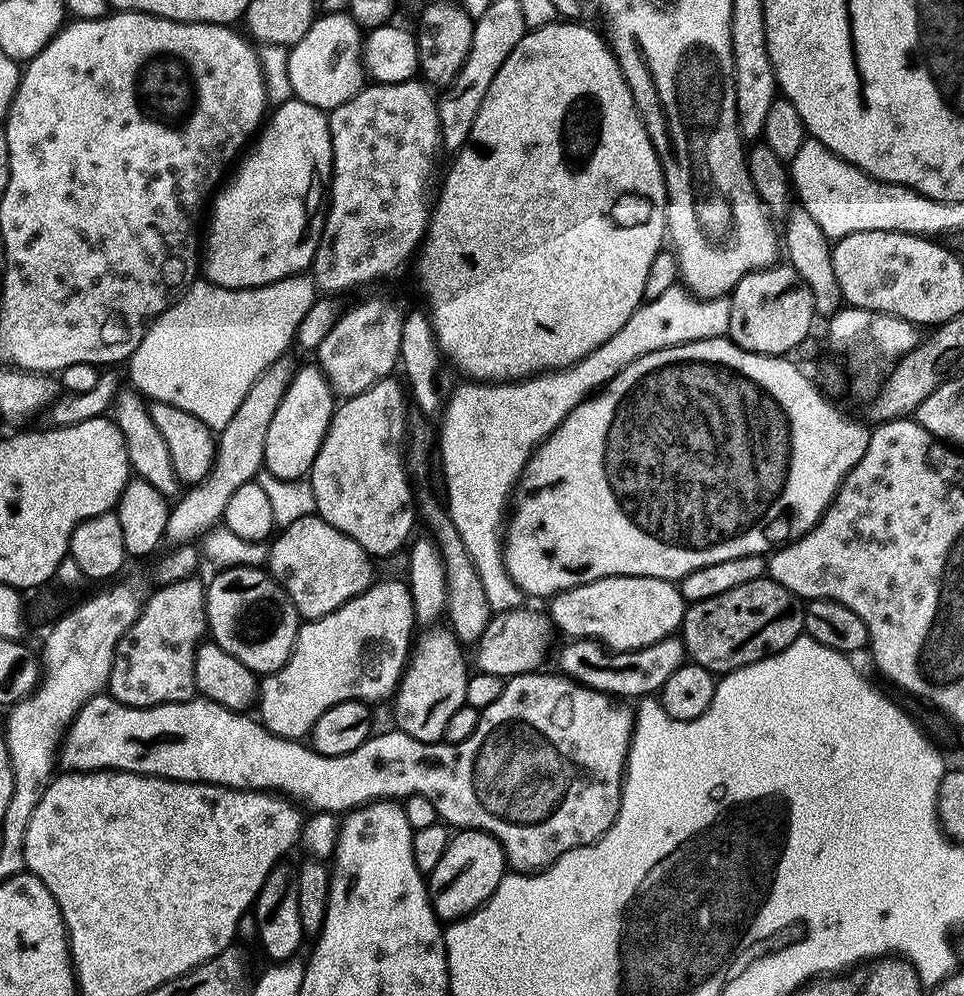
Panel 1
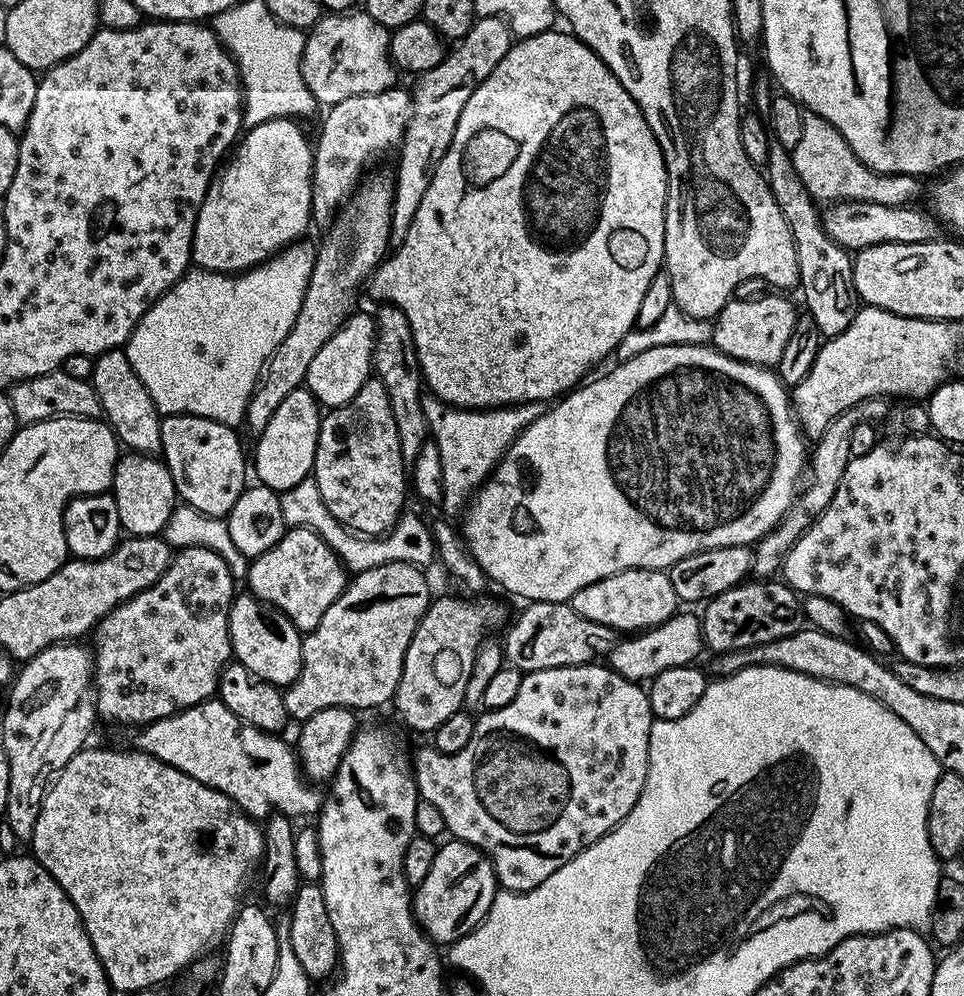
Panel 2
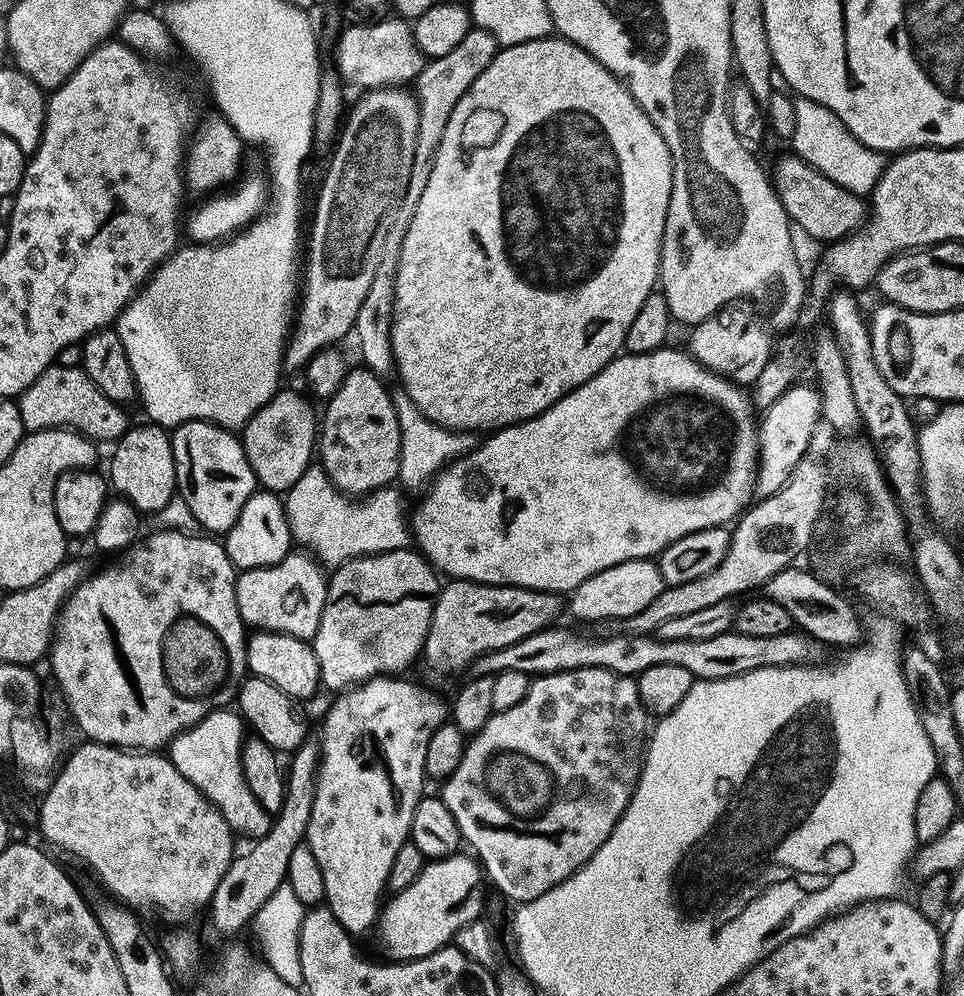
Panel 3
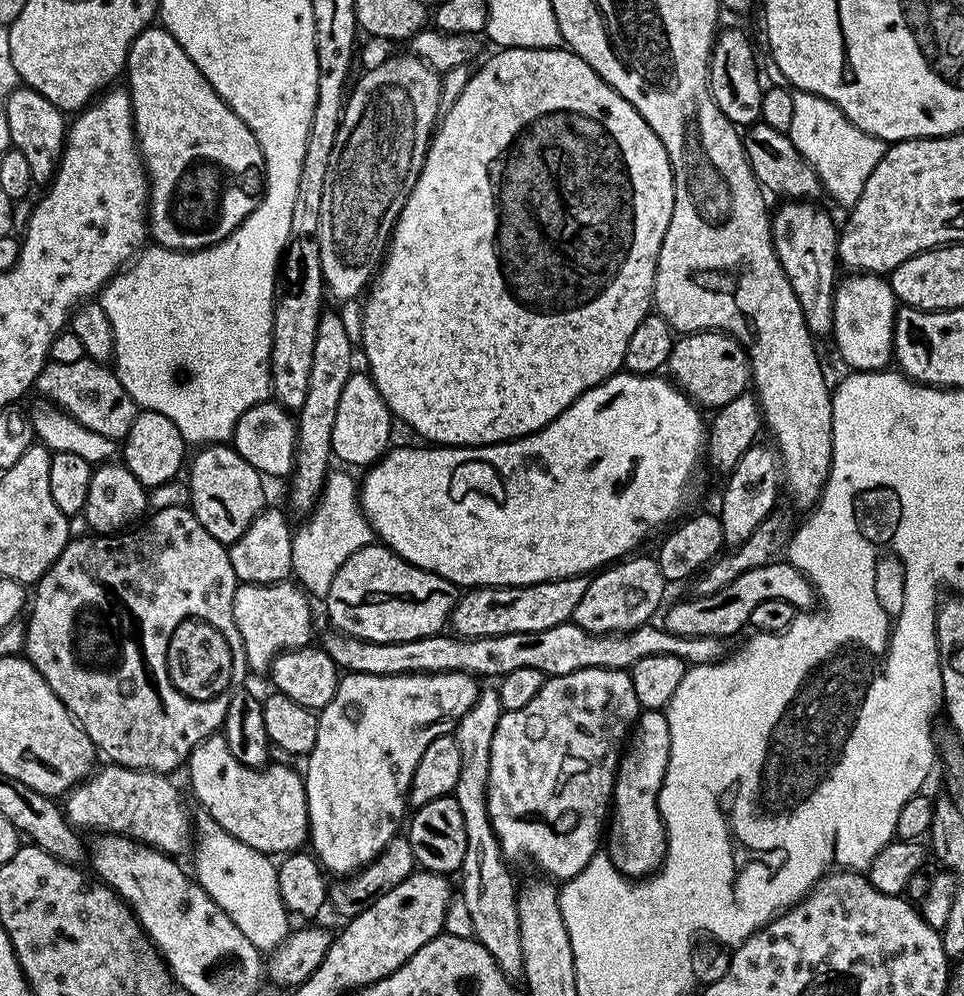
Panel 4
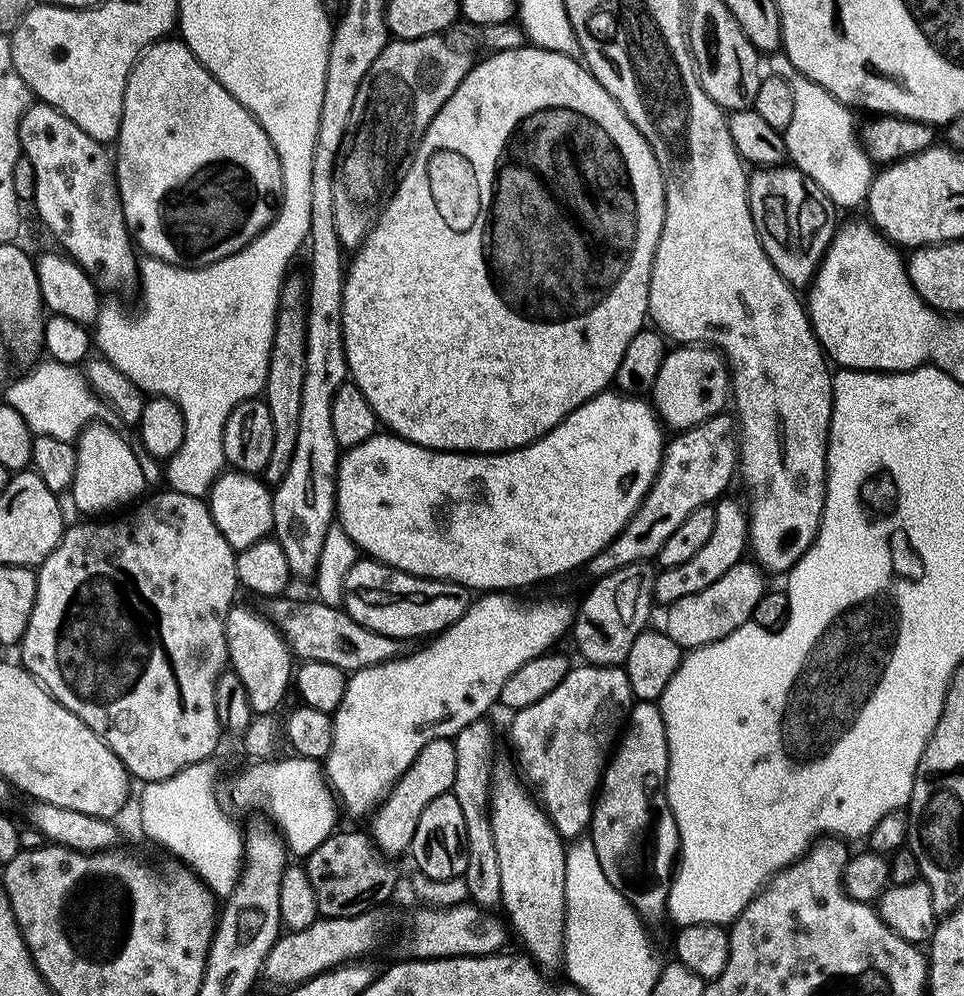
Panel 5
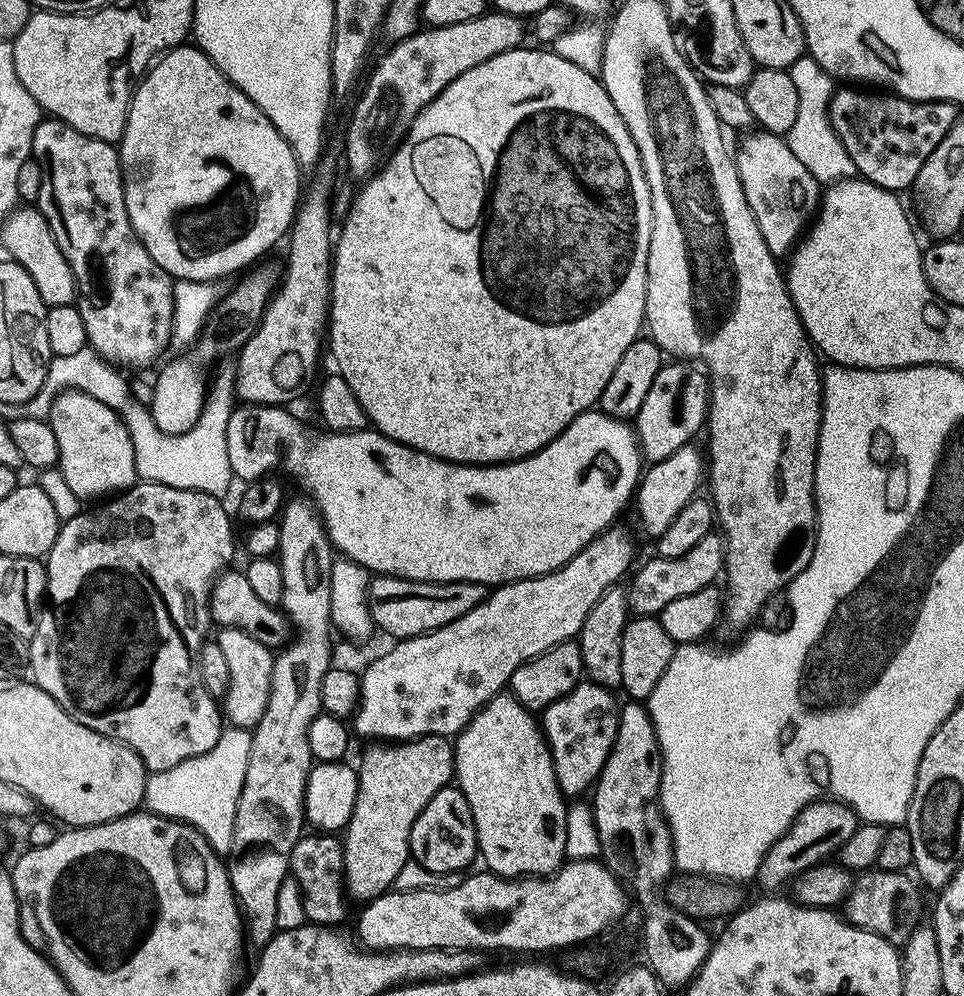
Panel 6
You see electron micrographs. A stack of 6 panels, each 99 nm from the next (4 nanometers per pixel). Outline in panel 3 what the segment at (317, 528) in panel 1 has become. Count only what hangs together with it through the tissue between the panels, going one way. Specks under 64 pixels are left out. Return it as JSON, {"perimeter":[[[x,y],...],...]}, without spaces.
{"perimeter":[[[300,550],[293,551],[274,566],[245,568],[236,577],[240,617],[249,629],[278,632],[281,636],[293,636],[310,642],[316,637],[322,622],[328,581],[325,569],[311,555]]]}

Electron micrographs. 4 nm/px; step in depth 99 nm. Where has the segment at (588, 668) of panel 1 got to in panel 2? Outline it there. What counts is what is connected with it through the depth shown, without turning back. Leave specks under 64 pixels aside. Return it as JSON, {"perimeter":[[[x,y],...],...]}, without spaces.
{"perimeter":[[[680,610],[666,622],[657,624],[654,628],[641,631],[639,634],[624,638],[609,650],[606,655],[607,667],[612,671],[622,674],[628,680],[637,682],[650,682],[662,670],[670,670],[674,666],[692,664],[700,656],[700,651],[705,651],[704,625],[701,617],[696,616],[692,610]]]}

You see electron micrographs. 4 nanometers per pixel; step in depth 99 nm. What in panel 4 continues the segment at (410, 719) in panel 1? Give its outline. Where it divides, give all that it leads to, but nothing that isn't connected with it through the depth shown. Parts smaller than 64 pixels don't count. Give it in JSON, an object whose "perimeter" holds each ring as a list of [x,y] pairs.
{"perimeter":[[[582,575],[517,588],[473,588],[457,599],[450,621],[451,631],[461,638],[471,638],[550,630],[571,621],[574,610],[578,610],[578,602],[582,602],[582,594],[586,594],[589,581],[587,575]]]}

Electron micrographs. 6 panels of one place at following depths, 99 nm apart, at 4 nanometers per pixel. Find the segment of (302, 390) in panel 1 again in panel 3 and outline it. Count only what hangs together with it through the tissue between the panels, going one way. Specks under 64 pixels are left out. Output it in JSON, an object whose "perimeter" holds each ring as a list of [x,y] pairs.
{"perimeter":[[[277,391],[271,400],[267,400],[260,409],[253,414],[242,429],[242,443],[244,453],[256,475],[256,483],[261,489],[277,494],[287,493],[289,488],[302,478],[302,474],[310,467],[314,460],[314,449],[318,444],[318,412],[312,409],[313,401],[307,395],[299,396],[296,392]]]}

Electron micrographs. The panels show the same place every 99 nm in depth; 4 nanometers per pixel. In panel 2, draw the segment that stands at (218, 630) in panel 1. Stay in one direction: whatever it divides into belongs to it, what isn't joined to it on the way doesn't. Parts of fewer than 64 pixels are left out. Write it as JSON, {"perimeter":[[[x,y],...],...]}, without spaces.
{"perimeter":[[[251,594],[237,595],[228,612],[228,629],[232,643],[233,657],[246,670],[258,678],[277,686],[287,686],[295,682],[302,670],[302,634],[277,608],[269,608]]]}

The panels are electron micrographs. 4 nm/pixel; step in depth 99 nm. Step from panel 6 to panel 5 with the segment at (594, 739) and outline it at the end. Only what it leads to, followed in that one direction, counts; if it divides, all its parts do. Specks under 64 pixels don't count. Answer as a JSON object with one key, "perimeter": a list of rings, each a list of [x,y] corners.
{"perimeter":[[[594,664],[579,667],[569,667],[566,678],[562,678],[562,682],[558,682],[558,686],[554,686],[554,690],[546,694],[546,698],[534,702],[534,706],[519,709],[512,720],[512,748],[516,751],[516,760],[520,763],[521,770],[524,771],[523,779],[534,789],[558,834],[568,842],[575,841],[572,840],[575,836],[580,836],[583,832],[585,835],[589,831],[592,806],[600,790],[604,767],[608,765],[621,738],[634,703],[630,678],[624,673],[623,667],[597,668]]]}

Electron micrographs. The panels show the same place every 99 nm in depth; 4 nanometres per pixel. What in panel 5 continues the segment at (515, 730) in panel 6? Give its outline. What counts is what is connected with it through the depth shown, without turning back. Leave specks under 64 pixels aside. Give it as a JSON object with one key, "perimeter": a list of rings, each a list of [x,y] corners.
{"perimeter":[[[497,779],[491,791],[494,843],[501,875],[500,904],[508,911],[507,923],[514,932],[516,927],[524,943],[523,951],[541,969],[560,968],[564,959],[566,919],[566,841],[552,825],[537,797],[517,780]]]}

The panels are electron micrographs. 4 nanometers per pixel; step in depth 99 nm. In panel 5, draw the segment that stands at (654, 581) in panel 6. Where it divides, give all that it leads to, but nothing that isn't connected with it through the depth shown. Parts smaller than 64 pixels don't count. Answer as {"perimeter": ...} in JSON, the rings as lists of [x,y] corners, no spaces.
{"perimeter":[[[721,498],[716,501],[714,507],[714,530],[710,533],[710,542],[698,550],[687,562],[682,562],[682,566],[673,568],[660,568],[656,572],[654,582],[654,600],[657,605],[667,606],[678,602],[678,598],[686,598],[689,594],[698,594],[698,590],[706,590],[706,586],[711,586],[713,582],[718,582],[726,570],[733,568],[735,564],[741,563],[749,551],[748,542],[748,509],[743,503],[736,500]]]}

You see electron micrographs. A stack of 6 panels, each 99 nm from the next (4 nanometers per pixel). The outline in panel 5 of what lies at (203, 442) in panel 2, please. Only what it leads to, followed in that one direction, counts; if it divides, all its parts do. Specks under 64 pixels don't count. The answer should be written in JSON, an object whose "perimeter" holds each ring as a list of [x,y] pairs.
{"perimeter":[[[224,470],[209,489],[206,503],[214,518],[214,524],[218,526],[218,530],[222,530],[222,538],[226,538],[226,542],[230,542],[232,548],[249,548],[260,540],[269,539],[272,532],[272,492],[263,479],[239,470]]]}

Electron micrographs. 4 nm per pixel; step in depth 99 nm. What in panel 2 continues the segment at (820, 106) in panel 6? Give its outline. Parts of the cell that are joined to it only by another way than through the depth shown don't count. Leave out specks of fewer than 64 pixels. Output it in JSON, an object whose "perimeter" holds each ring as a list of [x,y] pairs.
{"perimeter":[[[805,115],[802,139],[791,150],[794,170],[817,202],[860,201],[882,203],[888,207],[907,205],[916,196],[919,181],[914,176],[888,176],[874,172],[852,153],[846,138],[820,116]]]}

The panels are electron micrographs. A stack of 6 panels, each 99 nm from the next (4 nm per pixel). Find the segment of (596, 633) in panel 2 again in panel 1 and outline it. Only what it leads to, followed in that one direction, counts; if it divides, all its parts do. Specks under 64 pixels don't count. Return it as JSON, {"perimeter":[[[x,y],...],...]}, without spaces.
{"perimeter":[[[521,606],[512,611],[495,613],[476,642],[475,667],[479,672],[498,674],[505,680],[535,672],[543,665],[551,632],[554,632],[554,626],[545,611],[542,613]]]}

